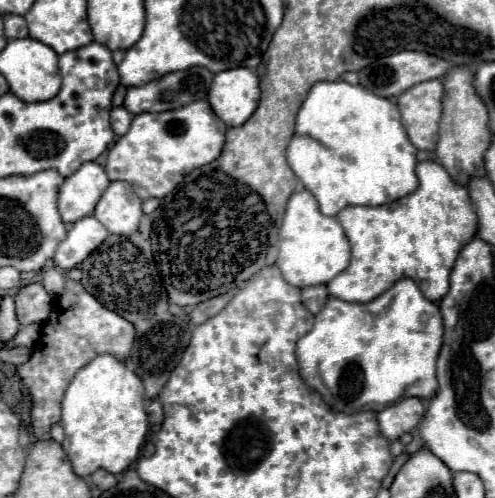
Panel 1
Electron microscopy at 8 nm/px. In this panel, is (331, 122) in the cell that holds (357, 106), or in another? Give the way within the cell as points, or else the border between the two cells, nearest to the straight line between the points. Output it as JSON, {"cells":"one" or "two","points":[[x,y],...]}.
{"cells":"one","points":[[343,110]]}

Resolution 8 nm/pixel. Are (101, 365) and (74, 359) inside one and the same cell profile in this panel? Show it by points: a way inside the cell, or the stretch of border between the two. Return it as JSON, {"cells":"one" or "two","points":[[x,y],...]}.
{"cells":"two","points":[[60,423],[61,403],[65,399],[64,394],[74,376],[86,364],[89,364],[101,353],[112,354],[120,362],[128,364]]}

